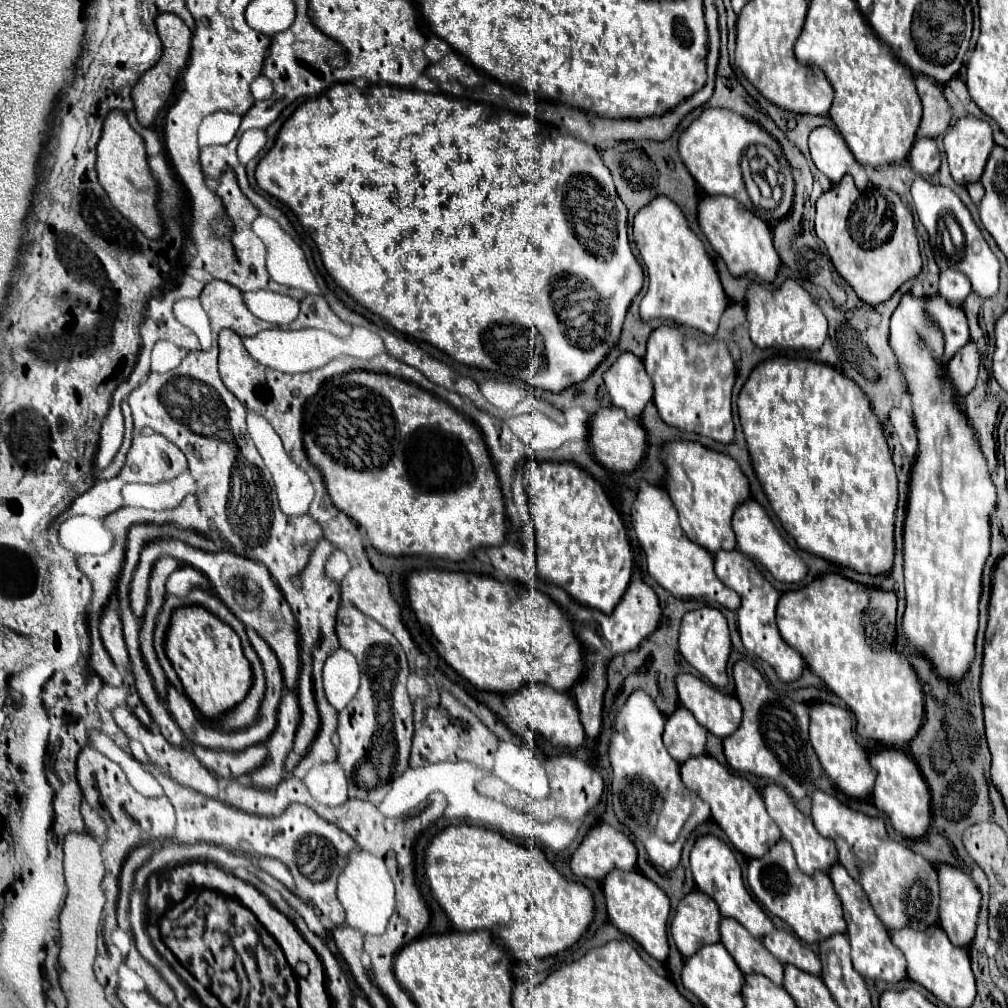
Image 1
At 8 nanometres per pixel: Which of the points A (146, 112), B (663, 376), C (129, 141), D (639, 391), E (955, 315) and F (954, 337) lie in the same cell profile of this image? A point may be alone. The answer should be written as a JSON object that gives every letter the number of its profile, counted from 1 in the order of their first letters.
{"A":1,"B":2,"C":3,"D":4,"E":5,"F":5}

